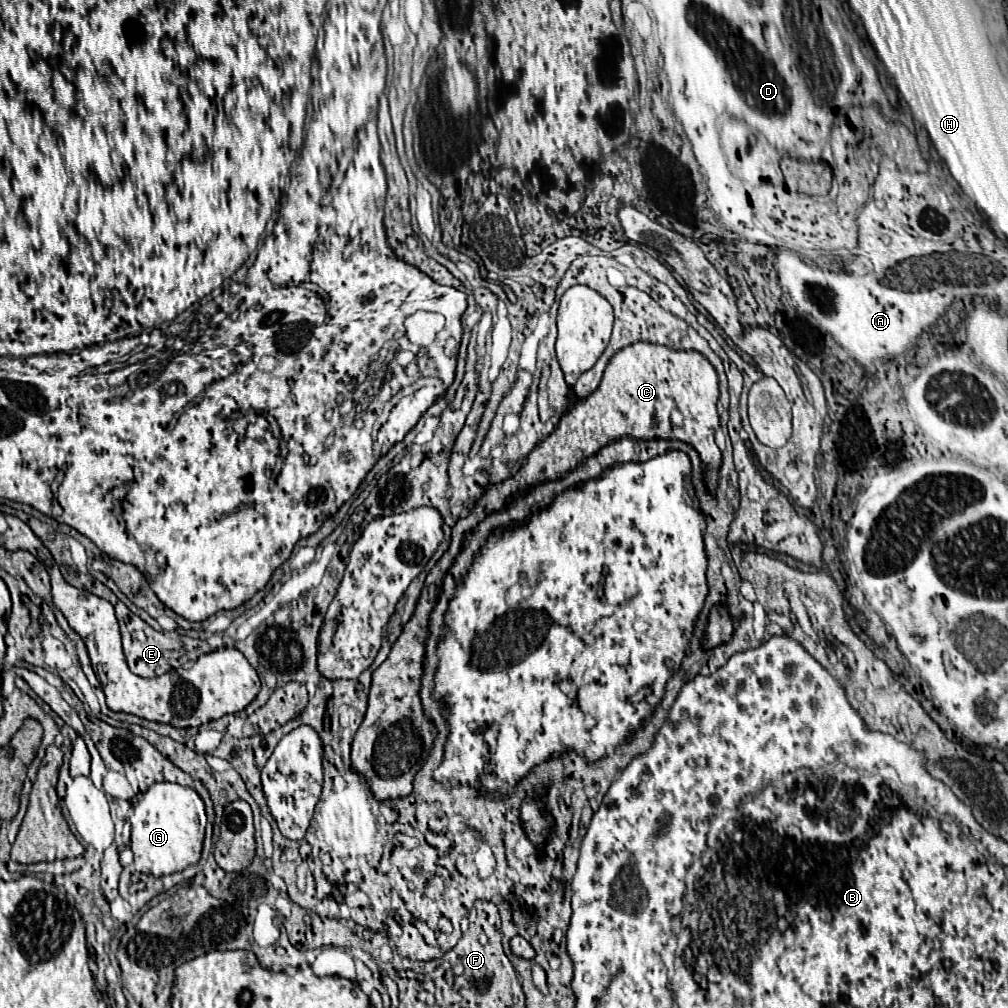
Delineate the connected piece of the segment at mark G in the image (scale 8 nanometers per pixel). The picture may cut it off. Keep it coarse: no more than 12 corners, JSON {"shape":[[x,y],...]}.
{"shape":[[155,783],[131,817],[135,869],[161,877],[201,859],[205,804]]}

